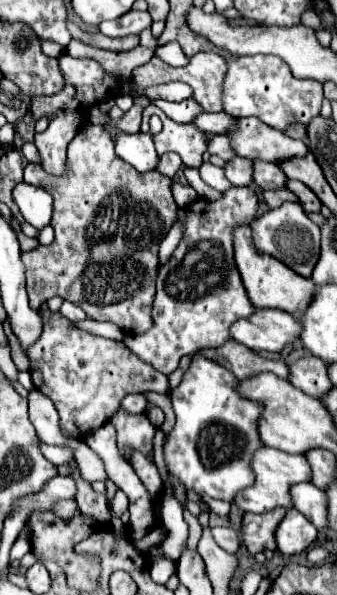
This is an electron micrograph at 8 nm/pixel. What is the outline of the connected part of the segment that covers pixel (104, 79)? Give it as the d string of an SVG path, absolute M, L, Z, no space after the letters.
M62 54L58 60L60 60L62 76L66 80L64 92L60 90L58 94L36 96L30 100L30 114L36 120L48 118L48 122L50 122L42 134L36 134L34 144L42 156L42 168L54 176L64 174L64 170L66 170L66 146L88 124L88 110L94 104L100 104L100 102L106 102L106 100L118 96L120 84L122 84L116 76L104 72L100 62L96 62L92 58L72 58L68 54Z

